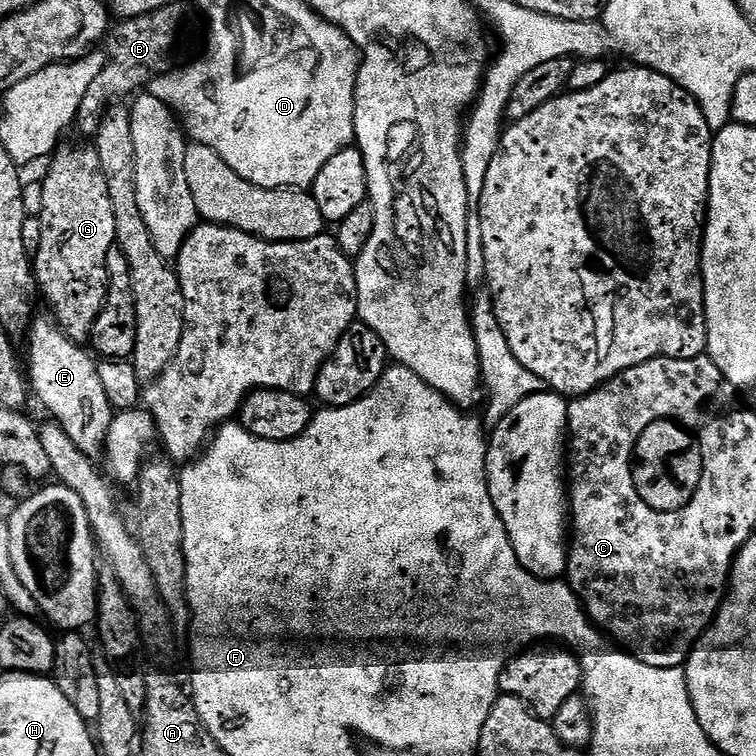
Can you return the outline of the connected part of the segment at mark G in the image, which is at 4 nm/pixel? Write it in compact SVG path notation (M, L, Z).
M95 147L63 148L51 157L52 165L48 173L42 176L43 209L38 219L44 226L44 233L38 254L34 257L34 271L39 291L52 307L51 315L55 323L71 340L84 342L91 337L94 322L106 306L107 300L104 299L108 296L108 251L111 248L113 250L116 244L115 214Z

